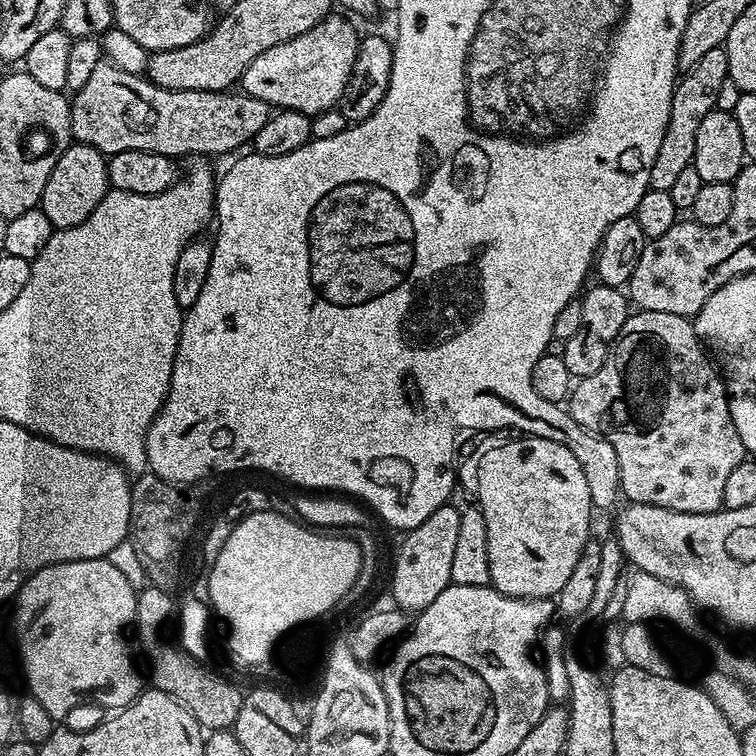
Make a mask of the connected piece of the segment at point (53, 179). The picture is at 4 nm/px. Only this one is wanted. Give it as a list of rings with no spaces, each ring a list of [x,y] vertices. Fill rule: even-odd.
[[[71,143],[54,162],[54,170],[50,170],[50,178],[46,182],[46,190],[42,190],[42,198],[38,207],[50,218],[53,229],[59,230],[78,226],[94,214],[94,206],[109,195],[108,162],[103,152],[94,150],[94,146]]]

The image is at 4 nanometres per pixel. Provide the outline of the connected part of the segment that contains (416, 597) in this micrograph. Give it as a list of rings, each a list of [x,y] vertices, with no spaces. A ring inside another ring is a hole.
[[[449,502],[438,510],[434,510],[434,514],[430,514],[430,518],[426,518],[426,522],[422,522],[422,526],[411,529],[405,535],[408,537],[401,542],[400,549],[396,552],[396,565],[392,568],[392,596],[396,599],[393,601],[395,607],[403,608],[409,614],[419,614],[452,583],[450,565],[454,562],[454,545],[458,542],[458,522],[461,514],[461,509],[455,508],[454,505],[455,503]]]

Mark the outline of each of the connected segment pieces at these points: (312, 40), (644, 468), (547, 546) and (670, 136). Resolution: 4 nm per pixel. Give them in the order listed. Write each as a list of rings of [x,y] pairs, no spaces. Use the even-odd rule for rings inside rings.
[[[329,14],[318,26],[310,26],[306,34],[270,46],[266,54],[258,54],[238,82],[241,93],[258,98],[276,110],[289,108],[307,116],[317,116],[340,103],[346,82],[352,77],[354,58],[358,54],[361,37],[344,14]],[[348,19],[348,20],[347,20]]]
[[[633,311],[622,326],[618,338],[608,352],[606,362],[593,374],[575,381],[566,407],[571,412],[574,422],[586,430],[595,432],[597,436],[606,436],[616,451],[616,461],[620,467],[620,492],[628,495],[627,499],[634,504],[662,506],[666,510],[678,510],[686,514],[706,514],[719,512],[724,508],[726,481],[728,475],[746,458],[742,438],[738,438],[738,430],[734,430],[734,418],[730,418],[728,390],[718,371],[717,365],[710,359],[709,353],[696,337],[696,325],[689,317],[678,314],[658,314],[657,312]]]
[[[521,435],[520,439],[506,442],[506,446],[501,446],[498,450],[490,450],[490,454],[486,454],[482,458],[482,462],[478,466],[478,490],[475,495],[480,499],[478,501],[480,513],[486,518],[486,546],[490,558],[491,587],[498,589],[502,594],[523,600],[547,600],[556,597],[562,590],[562,586],[566,586],[575,564],[578,563],[578,558],[588,545],[590,539],[588,531],[592,528],[594,509],[590,498],[590,486],[586,482],[586,474],[582,474],[582,466],[578,462],[578,458],[574,458],[574,454],[570,454],[570,450],[566,450],[564,444],[550,442],[550,438]]]
[[[723,47],[706,50],[694,66],[690,66],[677,79],[676,88],[672,91],[670,102],[670,122],[666,122],[666,134],[662,134],[662,147],[658,149],[658,158],[654,158],[654,166],[650,166],[649,188],[668,192],[682,170],[692,167],[694,145],[698,138],[698,126],[702,126],[702,118],[716,111],[716,99],[722,82],[728,79],[728,59]]]

